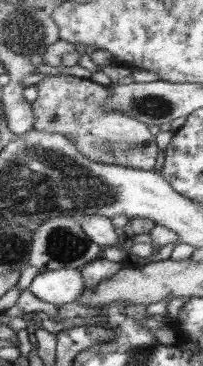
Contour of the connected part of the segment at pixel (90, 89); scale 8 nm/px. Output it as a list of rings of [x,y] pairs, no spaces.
[[[46,75],[33,85],[38,90],[37,98],[30,104],[36,131],[67,136],[92,162],[136,169],[160,168],[160,140],[150,133],[149,127],[120,112],[102,110],[106,97],[112,93],[108,86],[72,75]]]

